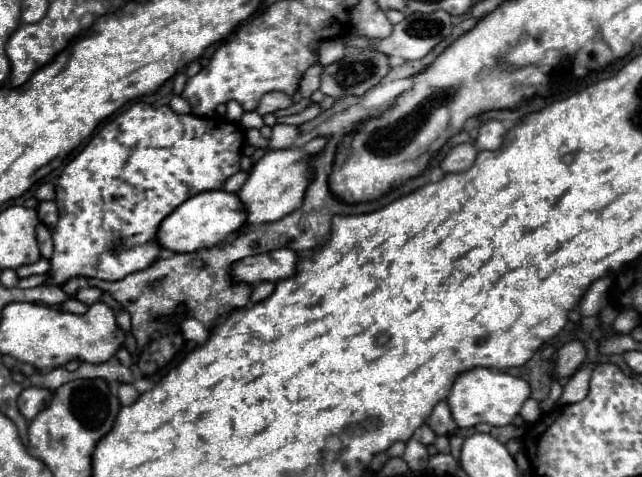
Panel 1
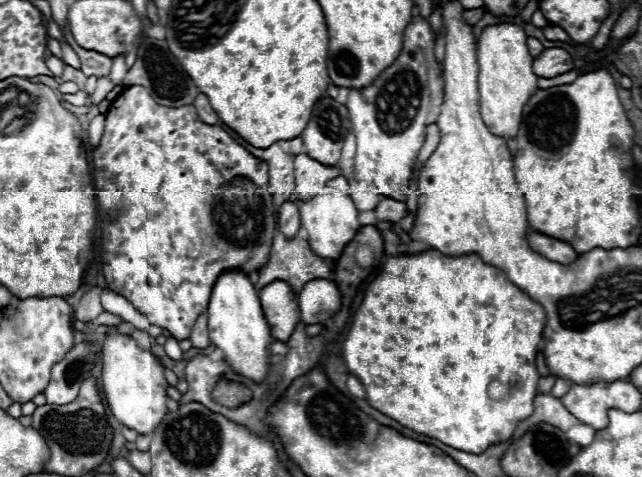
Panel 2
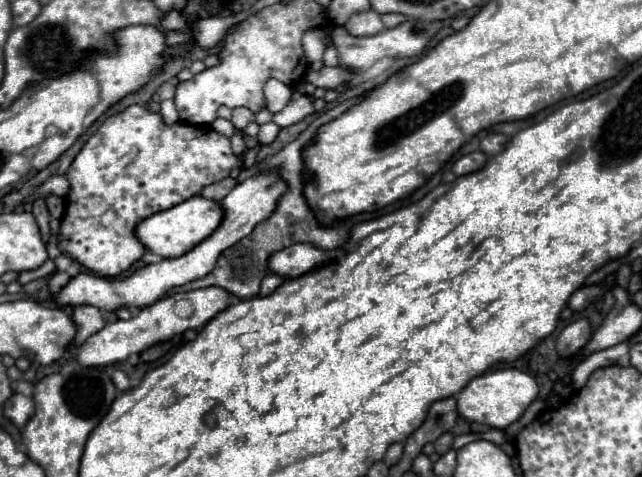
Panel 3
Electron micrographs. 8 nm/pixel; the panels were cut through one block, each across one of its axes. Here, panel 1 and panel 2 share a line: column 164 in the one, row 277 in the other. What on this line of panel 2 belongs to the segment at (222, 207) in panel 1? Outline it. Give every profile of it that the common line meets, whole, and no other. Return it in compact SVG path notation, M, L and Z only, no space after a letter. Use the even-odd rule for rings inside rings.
M226 270L218 276L210 294L206 314L210 342L224 352L224 358L230 360L230 366L236 372L242 372L242 376L250 376L250 380L264 380L266 364L270 364L270 352L266 350L266 346L272 342L272 336L266 318L262 316L256 288L242 270Z

